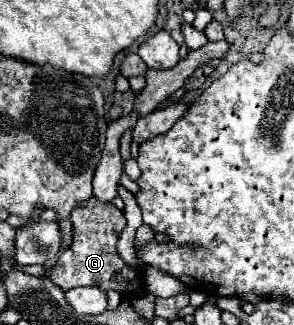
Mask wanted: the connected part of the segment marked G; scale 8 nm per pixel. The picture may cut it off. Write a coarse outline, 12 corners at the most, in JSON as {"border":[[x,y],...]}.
{"border":[[88,199],[48,279],[132,299],[140,273],[116,251],[126,217]]}

